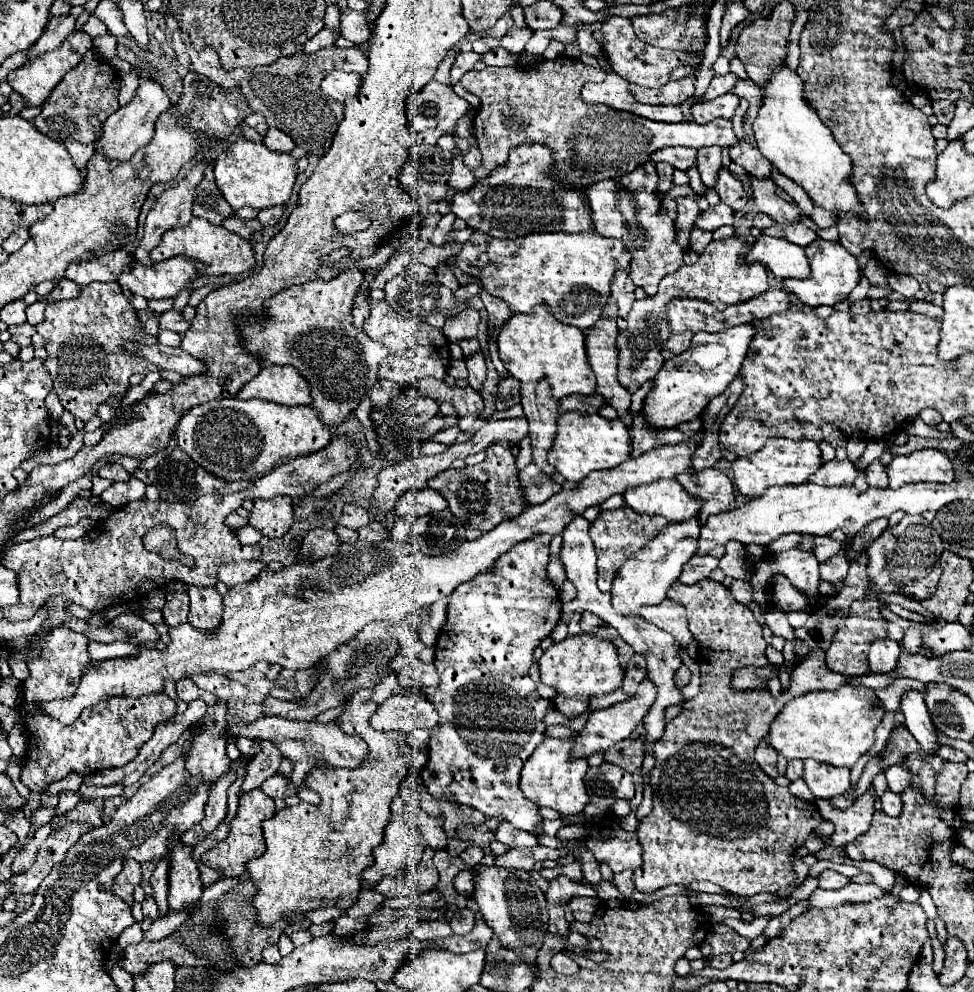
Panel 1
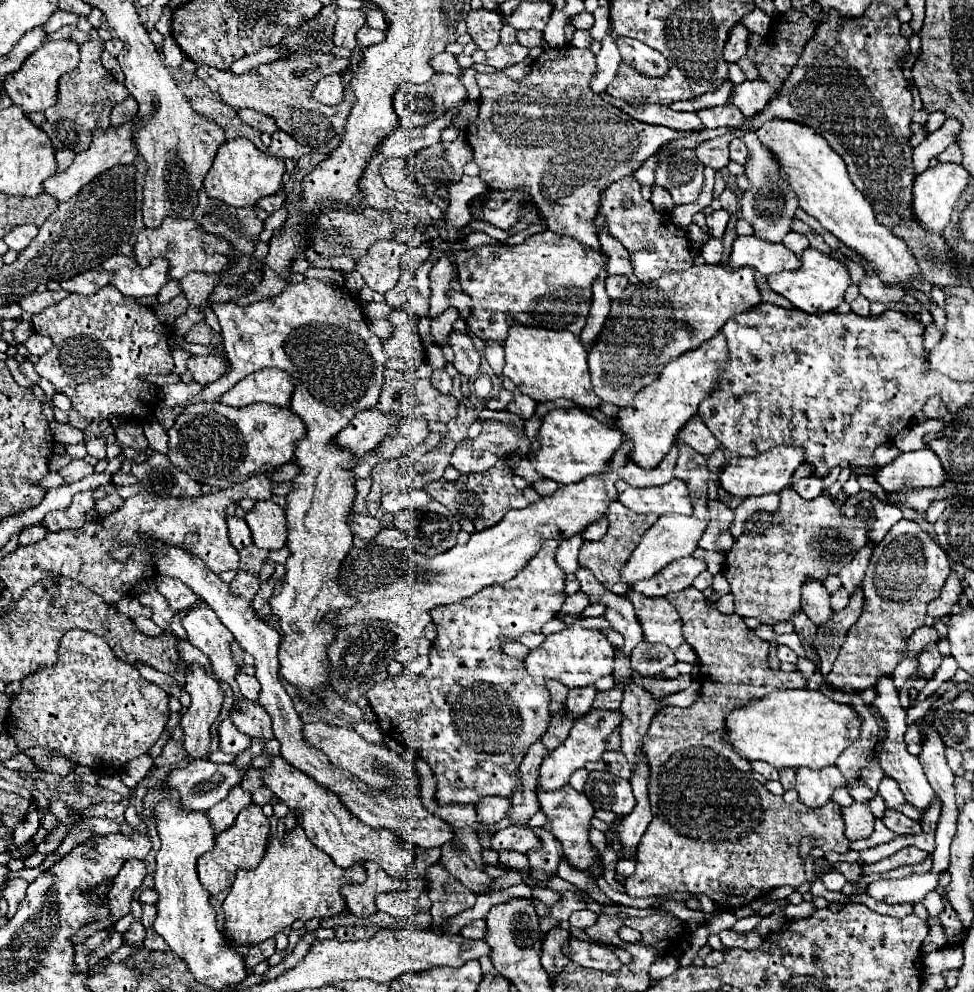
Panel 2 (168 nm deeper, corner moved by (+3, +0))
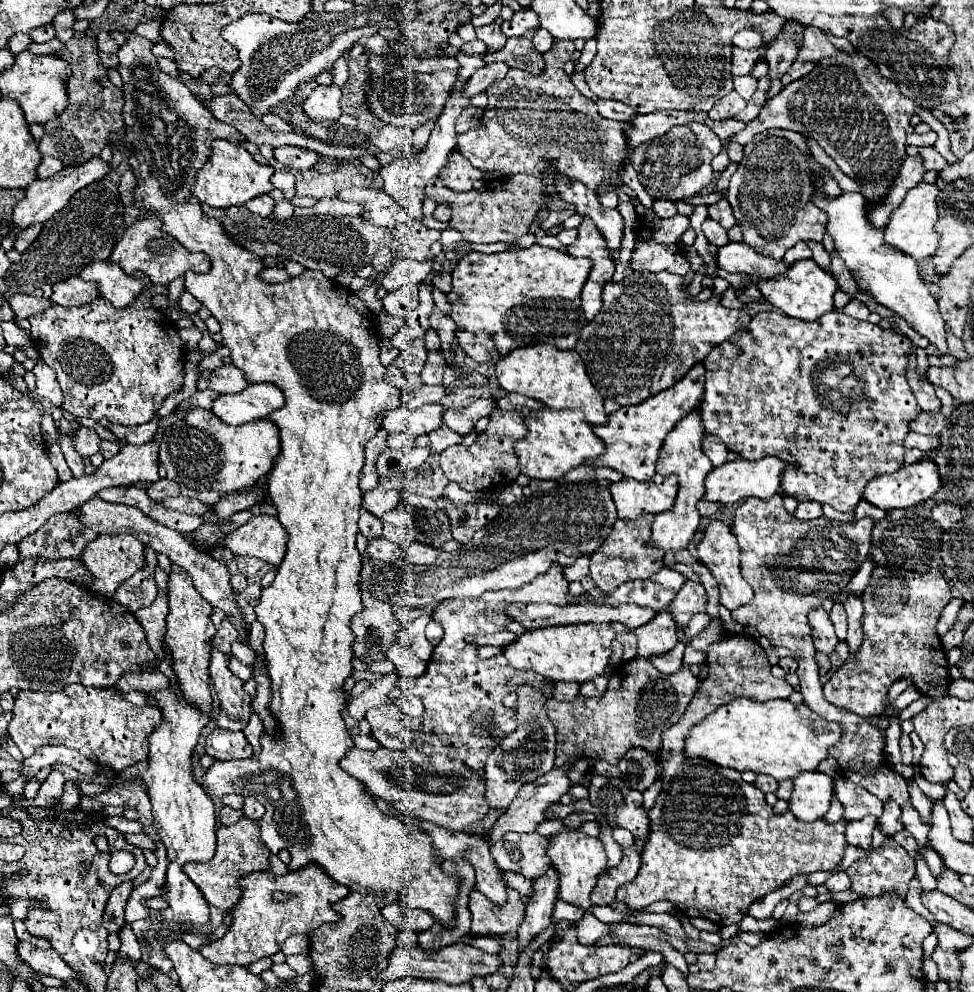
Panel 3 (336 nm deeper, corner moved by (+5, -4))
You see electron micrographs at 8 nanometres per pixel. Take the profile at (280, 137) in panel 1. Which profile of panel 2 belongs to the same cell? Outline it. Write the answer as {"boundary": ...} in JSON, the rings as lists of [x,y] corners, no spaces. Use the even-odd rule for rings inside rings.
{"boundary":[[[276,131],[272,135],[272,143],[268,147],[270,155],[278,157],[278,159],[300,159],[302,155],[308,153],[308,149],[300,143],[296,143],[288,133],[284,131]]]}

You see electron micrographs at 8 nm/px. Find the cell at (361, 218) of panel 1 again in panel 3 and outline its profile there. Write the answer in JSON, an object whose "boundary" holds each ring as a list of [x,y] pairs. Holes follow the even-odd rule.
{"boundary":[[[202,205],[202,211],[206,217],[214,217],[222,223],[224,231],[238,243],[240,247],[252,251],[256,257],[278,257],[284,255],[286,259],[294,259],[302,263],[306,269],[318,269],[326,277],[336,277],[344,271],[356,273],[360,267],[372,263],[372,255],[378,251],[380,245],[388,245],[394,249],[396,259],[408,257],[426,261],[432,259],[430,245],[436,241],[436,229],[428,229],[422,223],[402,223],[396,227],[378,227],[370,225],[368,221],[360,217],[292,217],[286,221],[274,221],[260,217],[256,213],[250,213],[246,207],[228,207],[228,209],[212,209],[208,205]]]}

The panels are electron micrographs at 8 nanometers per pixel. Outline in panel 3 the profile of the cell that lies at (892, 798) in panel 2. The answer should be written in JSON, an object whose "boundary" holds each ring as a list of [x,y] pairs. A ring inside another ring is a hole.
{"boundary":[[[888,799],[888,803],[884,803],[884,813],[882,813],[882,817],[878,819],[878,825],[880,825],[880,829],[888,835],[888,837],[892,837],[896,831],[900,831],[900,829],[904,829],[904,825],[902,825],[902,819],[900,819],[900,805],[898,803],[892,803],[892,799]]]}

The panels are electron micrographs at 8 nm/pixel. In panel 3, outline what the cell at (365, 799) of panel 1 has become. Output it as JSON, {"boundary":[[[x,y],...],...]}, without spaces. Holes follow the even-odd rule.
{"boundary":[[[310,863],[302,869],[288,871],[286,875],[274,875],[272,871],[260,871],[260,873],[248,873],[240,879],[242,895],[236,907],[230,911],[232,923],[226,931],[226,935],[218,941],[212,941],[208,945],[200,947],[200,953],[212,961],[214,965],[250,965],[256,959],[272,957],[280,951],[280,945],[286,941],[286,937],[296,933],[312,933],[322,923],[336,923],[340,921],[340,913],[332,911],[332,903],[346,897],[350,893],[348,887],[336,883],[332,877],[326,875],[320,865]],[[274,893],[286,893],[290,895],[284,901],[276,901]]]}

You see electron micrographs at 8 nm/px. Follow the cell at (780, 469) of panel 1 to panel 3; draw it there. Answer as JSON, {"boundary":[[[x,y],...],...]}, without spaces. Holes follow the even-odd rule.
{"boundary":[[[764,457],[760,461],[746,461],[746,459],[736,459],[728,461],[720,467],[714,467],[710,475],[706,477],[706,501],[716,501],[716,503],[738,503],[748,497],[758,497],[758,499],[768,499],[774,493],[780,491],[780,475],[784,473],[784,461],[776,457]]]}

